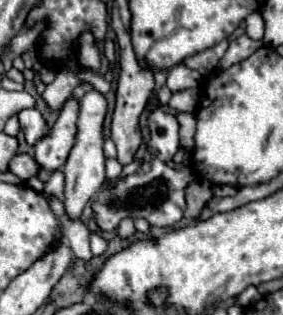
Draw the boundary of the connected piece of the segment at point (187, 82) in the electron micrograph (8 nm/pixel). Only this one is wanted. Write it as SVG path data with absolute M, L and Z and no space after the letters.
M175 66L171 68L169 72L169 78L167 78L167 86L171 92L181 92L185 88L193 88L193 86L199 86L201 82L201 74L187 68L187 66Z

